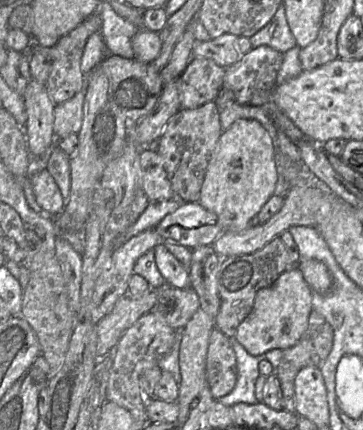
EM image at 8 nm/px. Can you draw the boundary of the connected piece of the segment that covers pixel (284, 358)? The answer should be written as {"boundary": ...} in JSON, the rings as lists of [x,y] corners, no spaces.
{"boundary":[[[312,311],[308,326],[300,340],[283,350],[276,372],[282,392],[283,410],[296,413],[294,403],[294,380],[305,367],[320,368],[333,346],[333,329],[324,317]]]}

